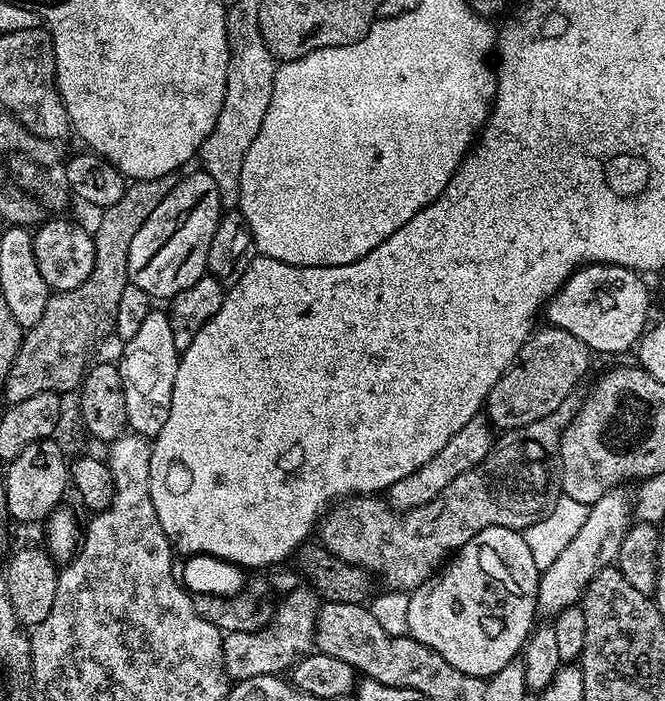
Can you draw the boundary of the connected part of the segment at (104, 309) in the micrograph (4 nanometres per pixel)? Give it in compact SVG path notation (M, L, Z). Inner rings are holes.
M175 175L131 181L125 187L122 198L118 198L114 206L99 213L100 221L92 232L94 266L82 286L65 292L52 292L42 319L25 331L24 337L20 339L18 354L14 354L10 374L6 374L6 382L2 385L5 405L17 404L33 394L67 394L79 389L80 381L84 379L93 359L92 347L103 336L111 337L116 327L118 302L122 299L122 290L126 290L130 282L130 242L134 242L134 234L142 230L142 222L146 222L146 218L154 214L158 202L162 202L162 198L166 198L166 194L174 190L176 181Z

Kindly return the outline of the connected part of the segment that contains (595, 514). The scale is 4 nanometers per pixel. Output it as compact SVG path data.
M623 487L613 488L602 494L598 502L594 502L586 514L586 522L582 522L582 530L566 542L566 550L550 562L550 566L542 569L540 585L536 595L536 606L548 618L555 618L559 612L567 608L575 608L584 599L584 591L590 582L603 568L613 567L622 550L622 538L626 538L628 529L634 520L634 504L624 493Z

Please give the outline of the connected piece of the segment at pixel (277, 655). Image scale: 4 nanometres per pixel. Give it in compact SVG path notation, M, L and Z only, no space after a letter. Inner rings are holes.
M304 588L289 591L283 597L285 600L275 605L275 615L267 627L250 633L229 632L224 636L224 671L233 681L287 673L301 656L313 651L318 596Z

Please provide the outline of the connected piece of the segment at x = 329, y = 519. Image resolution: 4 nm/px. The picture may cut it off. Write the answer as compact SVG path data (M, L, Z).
M575 395L568 396L566 402L562 402L562 406L554 415L542 418L538 422L530 422L530 426L507 429L501 435L504 437L501 440L499 437L493 443L490 454L486 454L486 458L482 458L482 462L478 462L474 470L466 470L466 474L458 474L458 478L454 478L454 482L450 482L450 486L446 486L446 490L442 490L438 498L422 506L396 511L375 495L348 498L337 503L318 525L319 543L327 552L333 552L346 563L367 568L379 583L380 580L384 583L381 585L385 589L411 593L412 589L417 588L419 584L427 584L437 569L449 557L459 552L462 546L466 546L466 542L470 542L474 534L490 526L506 526L523 530L534 526L534 522L542 522L542 518L546 518L546 514L554 510L558 498L562 495L560 436L576 416L578 407L576 399Z

